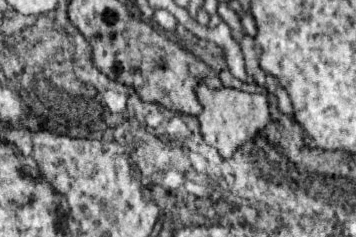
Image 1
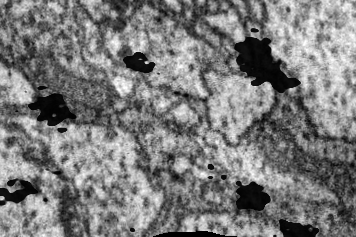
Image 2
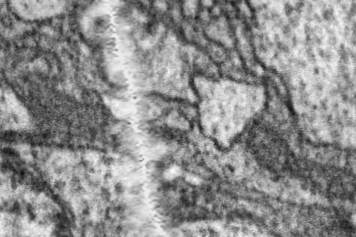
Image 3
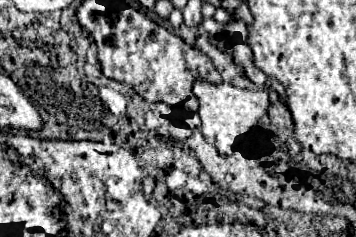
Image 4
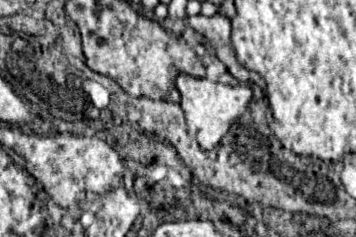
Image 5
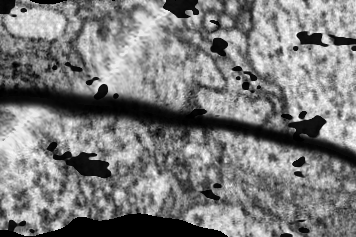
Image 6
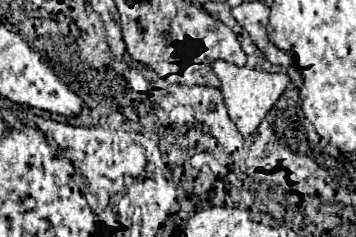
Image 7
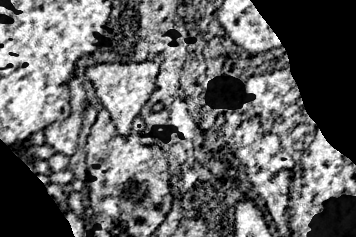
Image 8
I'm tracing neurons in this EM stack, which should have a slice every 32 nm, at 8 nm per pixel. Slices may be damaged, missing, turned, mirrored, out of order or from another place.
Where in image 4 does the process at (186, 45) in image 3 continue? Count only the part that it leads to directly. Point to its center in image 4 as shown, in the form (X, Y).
(160, 65)

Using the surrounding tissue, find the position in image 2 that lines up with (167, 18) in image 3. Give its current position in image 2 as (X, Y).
(177, 11)

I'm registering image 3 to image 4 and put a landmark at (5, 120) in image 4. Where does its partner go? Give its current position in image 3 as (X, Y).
(7, 128)

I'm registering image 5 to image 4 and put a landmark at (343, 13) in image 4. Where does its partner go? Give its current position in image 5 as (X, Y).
(328, 13)

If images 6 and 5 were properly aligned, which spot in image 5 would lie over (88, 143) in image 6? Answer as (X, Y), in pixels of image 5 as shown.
(57, 166)

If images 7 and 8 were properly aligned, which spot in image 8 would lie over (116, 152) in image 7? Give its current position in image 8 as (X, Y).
(255, 152)

